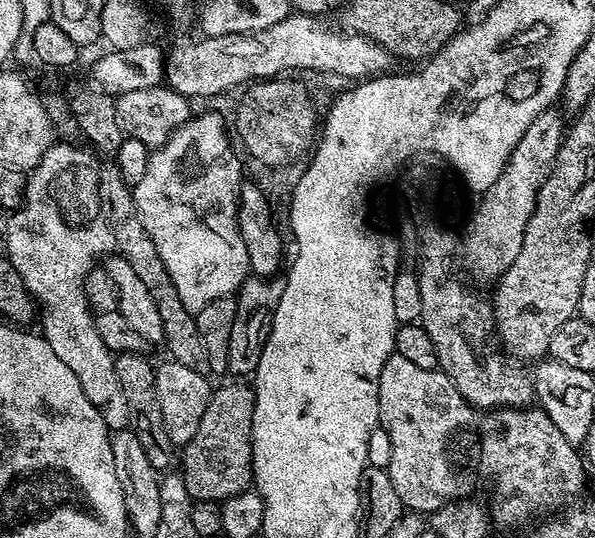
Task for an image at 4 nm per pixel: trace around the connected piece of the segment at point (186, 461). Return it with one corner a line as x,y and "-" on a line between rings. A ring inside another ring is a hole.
234,382
223,388
215,387
210,394
208,410
200,418
196,434
181,449
180,474
188,486
191,501
227,500
247,491
254,479
254,455
252,454
252,414
254,413
254,389
249,383

